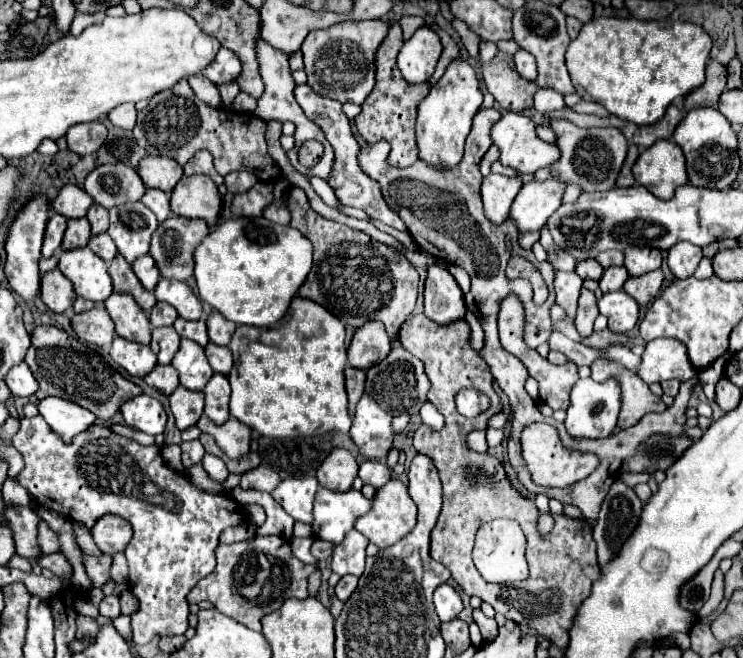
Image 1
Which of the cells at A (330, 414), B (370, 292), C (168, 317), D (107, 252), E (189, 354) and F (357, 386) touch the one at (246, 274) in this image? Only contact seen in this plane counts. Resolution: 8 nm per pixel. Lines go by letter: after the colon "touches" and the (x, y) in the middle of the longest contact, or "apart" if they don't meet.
A: touches (271, 324)
B: touches (311, 254)
C: apart
D: apart
E: apart
F: apart

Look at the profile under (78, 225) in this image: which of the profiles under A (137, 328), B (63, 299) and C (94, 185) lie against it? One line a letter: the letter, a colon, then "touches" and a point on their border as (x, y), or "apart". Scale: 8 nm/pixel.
A: apart
B: apart
C: apart

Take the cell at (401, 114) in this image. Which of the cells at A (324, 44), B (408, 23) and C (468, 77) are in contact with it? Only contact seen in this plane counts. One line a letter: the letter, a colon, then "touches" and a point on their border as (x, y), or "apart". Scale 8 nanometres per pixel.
A: touches (374, 64)
B: touches (401, 29)
C: touches (415, 122)

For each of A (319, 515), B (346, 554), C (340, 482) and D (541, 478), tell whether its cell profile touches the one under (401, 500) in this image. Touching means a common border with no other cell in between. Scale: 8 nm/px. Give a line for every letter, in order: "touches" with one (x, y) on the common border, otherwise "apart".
A: touches (364, 513)
B: touches (362, 534)
C: apart
D: apart

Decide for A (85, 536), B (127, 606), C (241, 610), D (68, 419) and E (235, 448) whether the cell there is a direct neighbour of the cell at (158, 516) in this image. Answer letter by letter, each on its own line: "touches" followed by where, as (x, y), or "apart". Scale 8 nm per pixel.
A: touches (81, 524)
B: touches (137, 600)
C: touches (205, 576)
D: touches (58, 433)
E: apart

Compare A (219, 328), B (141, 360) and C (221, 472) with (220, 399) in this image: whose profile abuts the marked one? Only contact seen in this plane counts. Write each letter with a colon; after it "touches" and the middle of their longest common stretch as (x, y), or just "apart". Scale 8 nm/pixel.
A: apart
B: apart
C: apart

